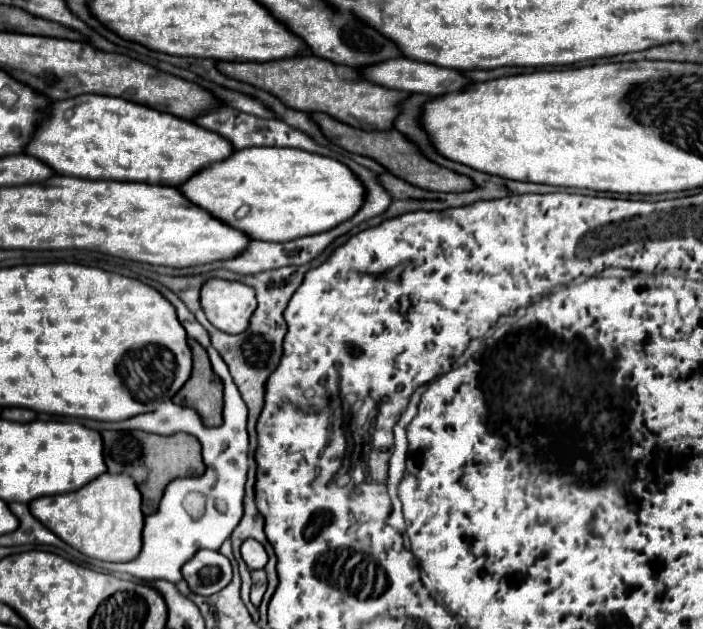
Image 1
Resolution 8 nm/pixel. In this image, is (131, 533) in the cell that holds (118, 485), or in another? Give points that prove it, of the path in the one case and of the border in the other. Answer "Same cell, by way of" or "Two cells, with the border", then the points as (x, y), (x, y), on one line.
Same cell, by way of (119, 509)

